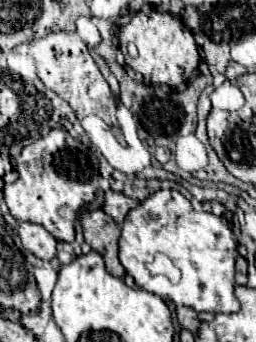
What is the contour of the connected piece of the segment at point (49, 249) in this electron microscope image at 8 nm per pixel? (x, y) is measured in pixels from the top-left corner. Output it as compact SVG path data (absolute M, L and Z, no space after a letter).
M23 222L19 226L19 238L25 250L29 250L33 256L41 260L53 260L55 258L55 238L39 224Z

